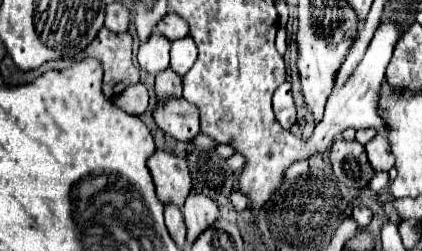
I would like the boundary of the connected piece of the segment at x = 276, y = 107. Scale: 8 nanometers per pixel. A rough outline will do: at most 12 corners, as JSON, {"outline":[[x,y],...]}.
{"outline":[[291,84],[273,94],[277,122],[289,130],[295,124]]}

